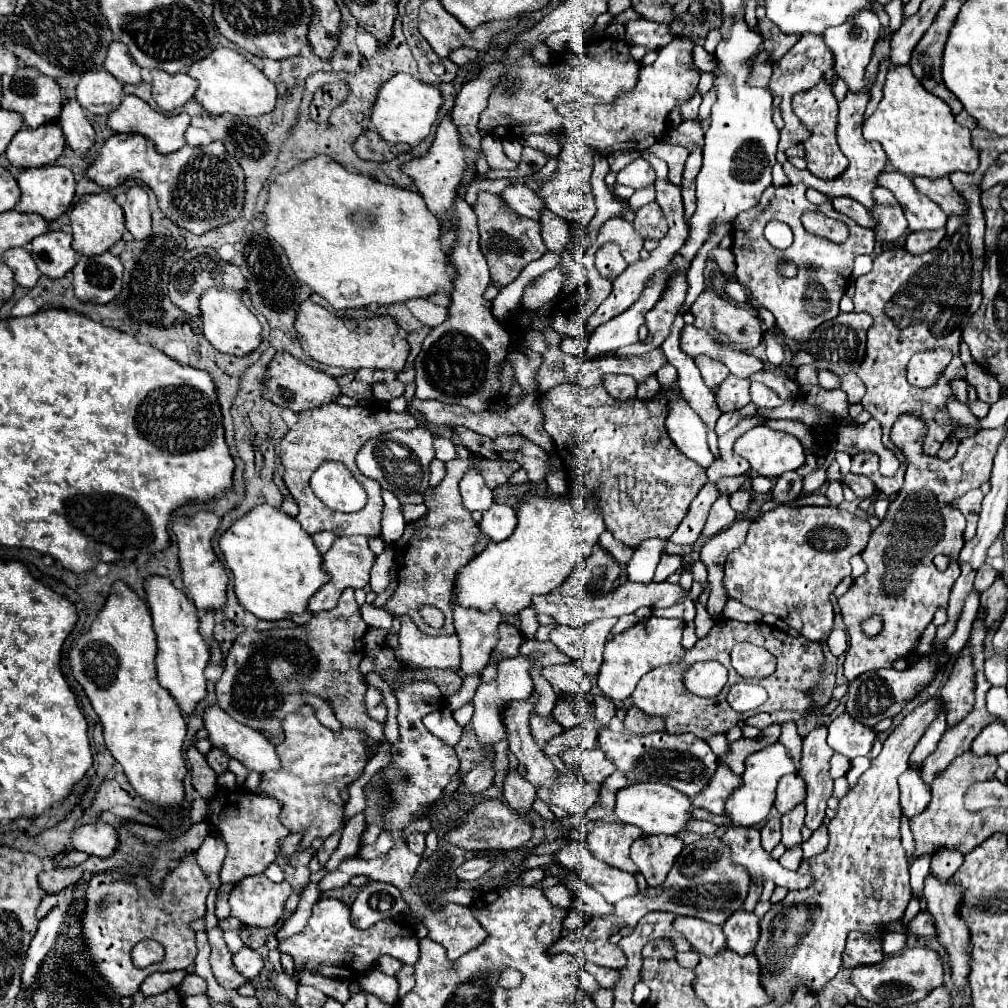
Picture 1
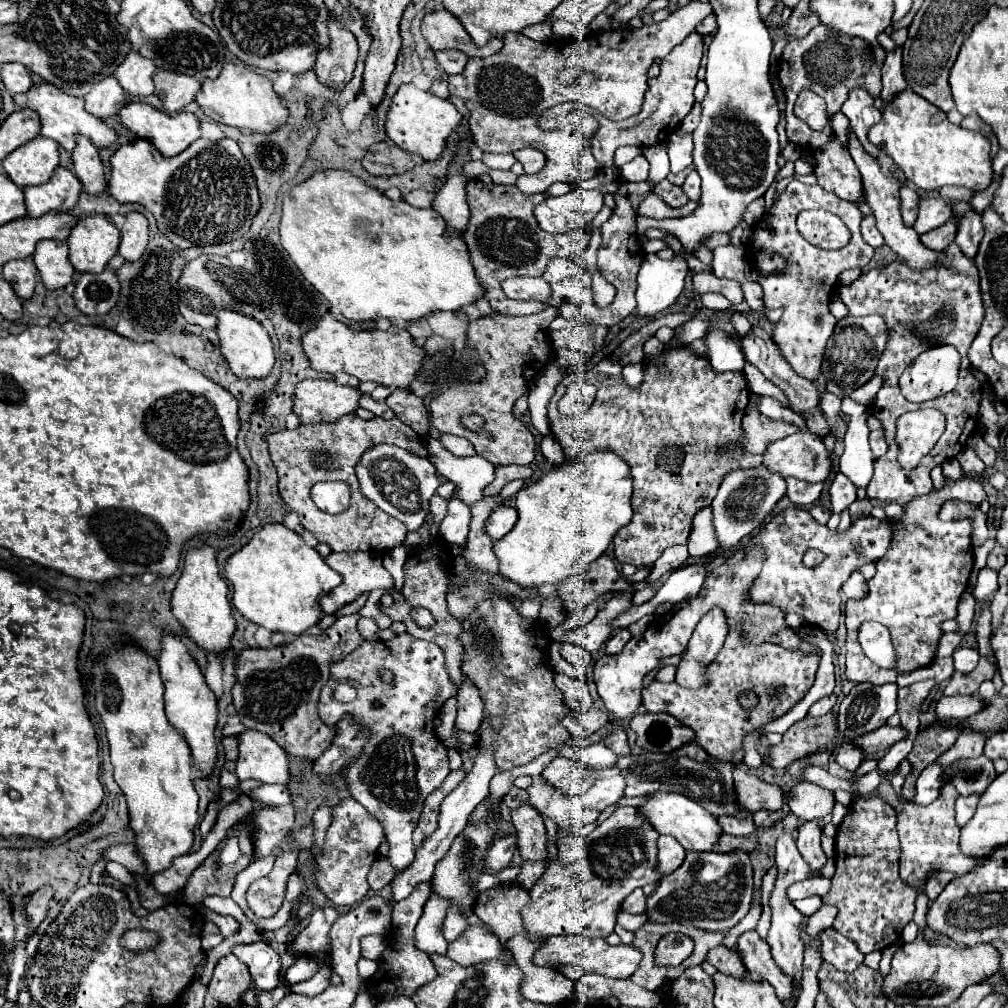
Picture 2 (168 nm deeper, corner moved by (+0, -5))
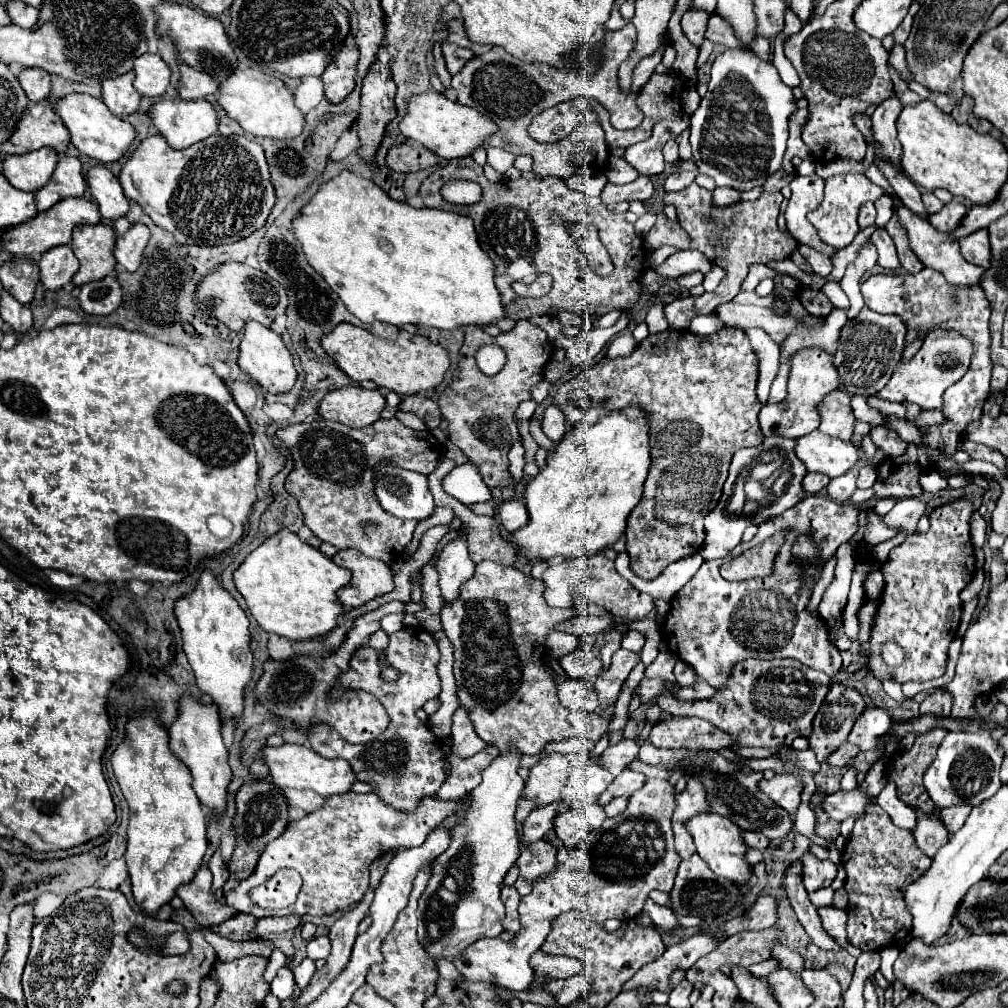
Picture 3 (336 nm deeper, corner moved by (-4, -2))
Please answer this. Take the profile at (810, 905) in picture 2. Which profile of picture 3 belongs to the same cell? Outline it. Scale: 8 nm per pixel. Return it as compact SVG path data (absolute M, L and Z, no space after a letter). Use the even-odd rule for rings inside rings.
M821 907L819 917L823 923L823 929L827 931L829 937L835 937L835 941L841 943L841 947L851 953L855 959L863 953L859 947L853 947L847 939L847 911L845 909L835 909L835 907Z

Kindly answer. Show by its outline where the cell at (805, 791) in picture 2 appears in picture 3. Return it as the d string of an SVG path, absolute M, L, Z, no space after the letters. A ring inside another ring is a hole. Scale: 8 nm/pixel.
M853 789L853 791L837 791L833 795L823 797L823 809L829 813L831 819L835 821L845 821L847 817L855 817L859 819L861 815L865 815L865 807L873 803L873 797L867 795L861 789Z

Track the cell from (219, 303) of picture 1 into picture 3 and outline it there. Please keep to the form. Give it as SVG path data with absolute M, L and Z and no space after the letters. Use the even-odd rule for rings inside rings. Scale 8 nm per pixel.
M249 321L243 329L243 339L241 339L241 353L239 353L239 367L245 371L251 379L255 379L263 389L269 393L289 393L293 389L293 383L297 381L297 369L293 367L293 355L281 341L281 337L269 329L263 327L261 323Z

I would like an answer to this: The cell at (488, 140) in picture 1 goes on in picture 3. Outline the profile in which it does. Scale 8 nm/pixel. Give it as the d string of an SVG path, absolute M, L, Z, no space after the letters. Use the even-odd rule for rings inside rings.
M489 147L487 149L487 163L497 169L499 173L505 173L509 167L513 167L513 161L515 161L515 155L507 153L507 151L501 151L501 149L493 149Z

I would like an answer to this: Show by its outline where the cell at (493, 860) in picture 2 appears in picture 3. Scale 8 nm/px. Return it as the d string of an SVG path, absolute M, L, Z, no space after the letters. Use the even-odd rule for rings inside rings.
M563 801L533 809L523 823L523 841L529 845L531 841L543 839L553 829L553 819L559 815L561 809L563 809Z

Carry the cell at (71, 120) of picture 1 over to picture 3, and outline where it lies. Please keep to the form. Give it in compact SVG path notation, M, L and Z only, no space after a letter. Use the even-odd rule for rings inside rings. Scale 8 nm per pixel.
M95 165L89 169L89 189L99 205L99 211L105 219L115 221L119 217L125 217L129 211L129 201L123 195L123 187L119 179L103 165Z

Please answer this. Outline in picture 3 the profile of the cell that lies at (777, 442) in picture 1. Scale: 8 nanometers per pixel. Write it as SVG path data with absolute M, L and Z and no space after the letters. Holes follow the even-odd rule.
M813 431L797 439L797 457L807 465L807 471L839 477L845 475L861 459L861 453L851 441Z

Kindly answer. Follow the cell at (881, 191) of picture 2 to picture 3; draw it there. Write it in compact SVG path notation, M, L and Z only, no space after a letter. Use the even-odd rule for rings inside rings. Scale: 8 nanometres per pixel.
M895 201L895 211L897 215L901 217L901 225L907 229L909 233L909 245L911 249L917 253L917 257L921 259L921 263L925 267L931 267L931 269L937 269L945 275L945 279L953 285L965 285L965 287L973 287L973 285L979 285L981 279L983 279L983 273L985 269L977 267L977 265L971 265L963 259L961 251L959 251L959 243L957 241L945 241L945 233L939 233L937 229L933 229L927 221L921 221L919 217L911 217L909 209L905 209L905 205L901 205L901 201Z

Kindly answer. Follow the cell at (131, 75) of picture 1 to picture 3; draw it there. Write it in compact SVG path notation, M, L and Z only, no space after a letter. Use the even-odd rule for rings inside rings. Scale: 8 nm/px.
M145 53L135 61L135 89L143 97L161 97L169 87L169 67L155 53Z

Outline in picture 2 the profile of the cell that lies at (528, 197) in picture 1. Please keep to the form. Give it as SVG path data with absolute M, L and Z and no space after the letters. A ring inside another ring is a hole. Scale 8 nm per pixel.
M571 190L557 198L547 198L535 206L533 214L539 226L551 234L563 234L583 228L603 206L599 190Z

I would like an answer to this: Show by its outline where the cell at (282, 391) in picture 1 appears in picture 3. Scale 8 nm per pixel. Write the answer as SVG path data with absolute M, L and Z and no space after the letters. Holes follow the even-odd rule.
M349 385L345 389L335 389L333 393L325 395L325 401L321 401L319 405L319 413L323 419L327 421L337 421L343 423L347 427L367 427L375 421L381 419L381 411L385 409L385 397L381 395L381 391L367 391L359 385Z

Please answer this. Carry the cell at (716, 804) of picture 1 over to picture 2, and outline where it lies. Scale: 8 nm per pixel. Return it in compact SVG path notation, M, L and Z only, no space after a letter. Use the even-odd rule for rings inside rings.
M737 764L733 768L735 774L735 802L741 812L755 812L759 808L779 810L783 806L783 792L779 786L767 784L753 774L743 772Z

